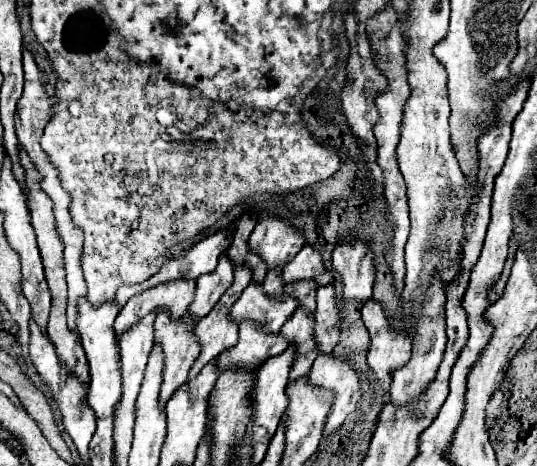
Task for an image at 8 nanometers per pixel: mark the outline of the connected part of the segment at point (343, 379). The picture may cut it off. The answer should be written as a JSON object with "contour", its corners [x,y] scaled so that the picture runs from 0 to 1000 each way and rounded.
{"contour":[[[592,762],[574,800],[574,826],[622,843],[622,865],[615,873],[600,929],[600,942],[607,942],[626,929],[641,899],[663,878],[663,865],[670,861],[667,805],[644,775],[633,775],[618,762]]]}

